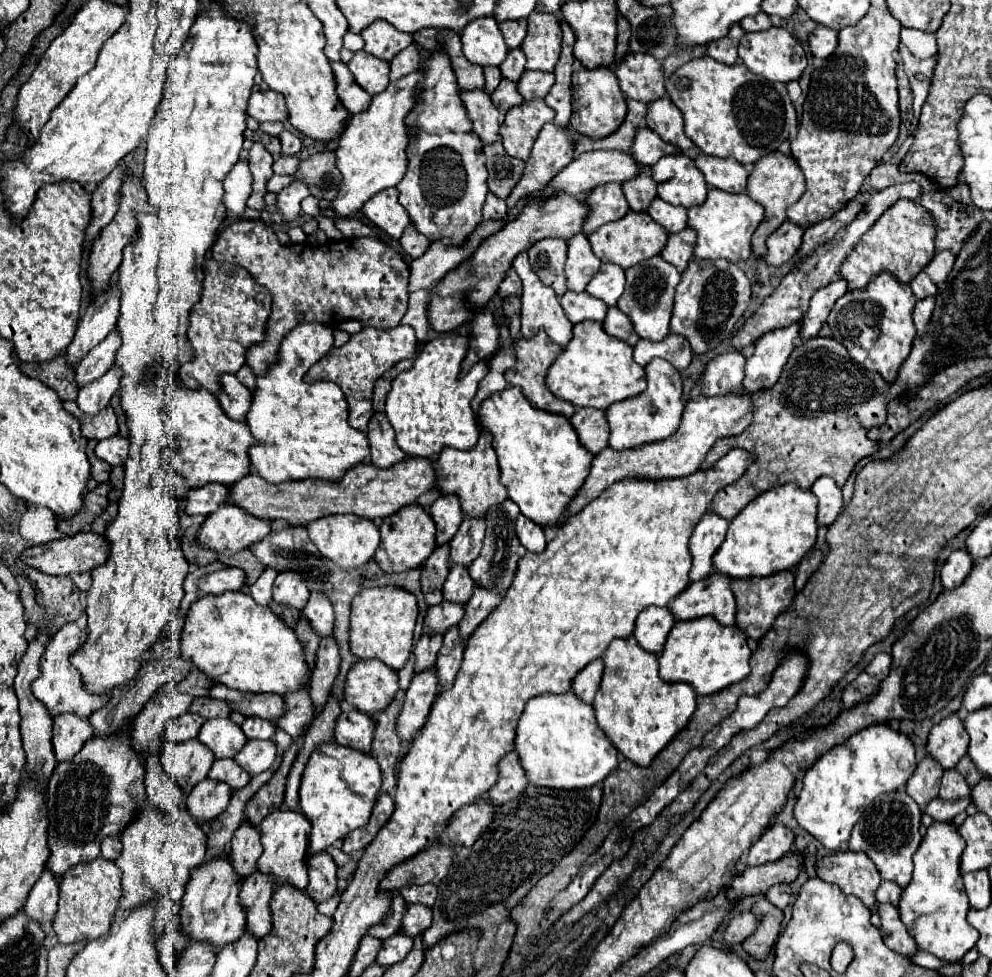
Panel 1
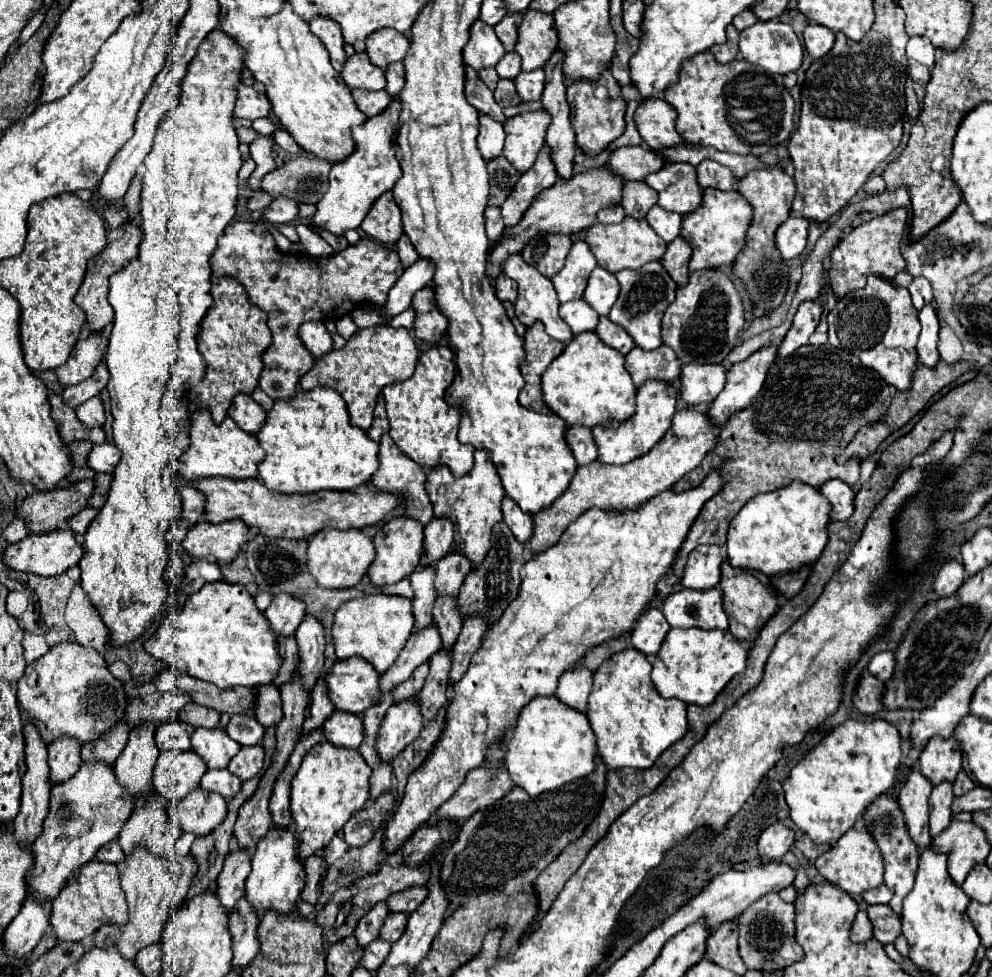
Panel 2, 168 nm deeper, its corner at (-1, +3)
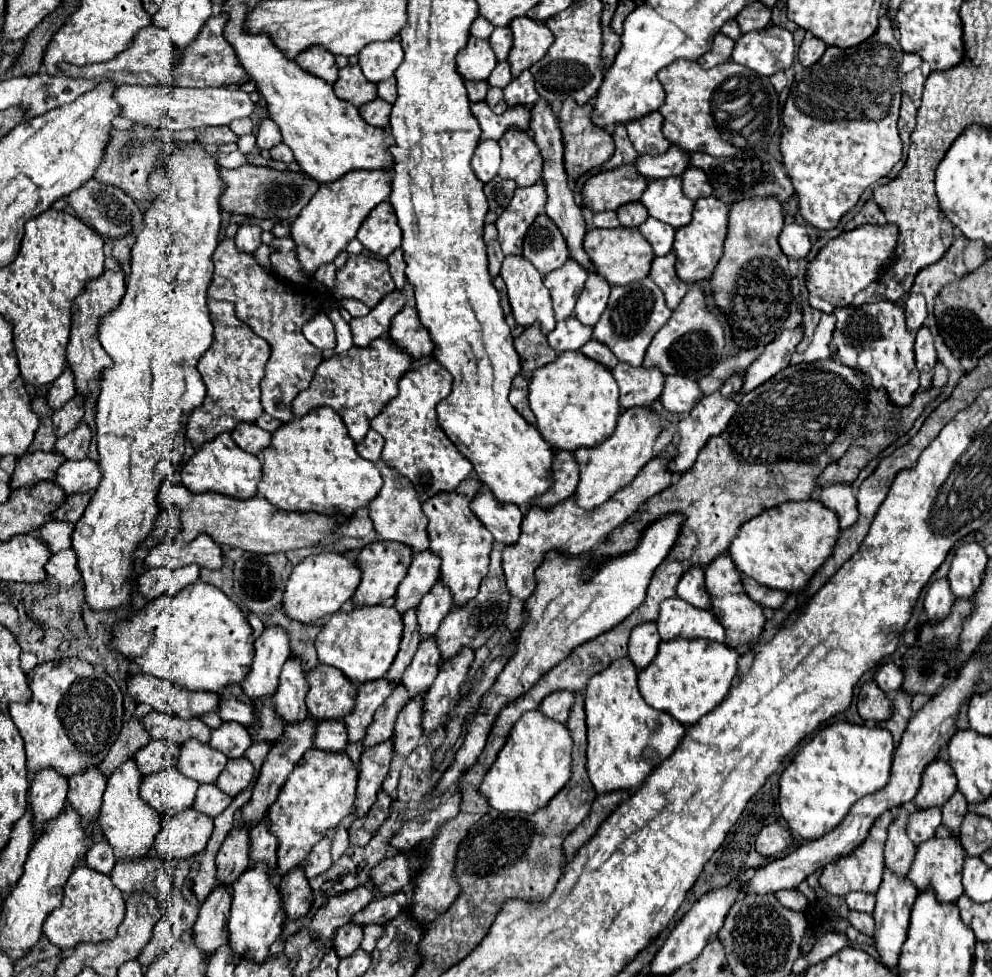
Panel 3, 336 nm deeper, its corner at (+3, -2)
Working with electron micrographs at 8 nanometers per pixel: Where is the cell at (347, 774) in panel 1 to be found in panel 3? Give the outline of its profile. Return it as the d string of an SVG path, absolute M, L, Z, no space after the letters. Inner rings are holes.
M315 747L309 749L305 755L309 755L309 759L301 759L297 763L293 773L289 775L289 779L281 787L277 801L271 805L271 809L267 813L271 833L277 835L277 839L279 839L279 851L277 851L277 873L279 875L285 875L293 867L299 867L307 859L309 851L325 837L327 829L337 827L339 821L353 811L353 803L357 797L357 767L349 759L349 755L327 753L327 751L321 751Z

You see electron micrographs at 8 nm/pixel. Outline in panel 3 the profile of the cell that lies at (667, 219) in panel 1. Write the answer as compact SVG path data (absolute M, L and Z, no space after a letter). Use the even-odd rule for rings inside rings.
M649 217L639 229L641 229L643 237L651 243L655 255L667 255L671 251L673 237L675 237L675 229L673 227Z

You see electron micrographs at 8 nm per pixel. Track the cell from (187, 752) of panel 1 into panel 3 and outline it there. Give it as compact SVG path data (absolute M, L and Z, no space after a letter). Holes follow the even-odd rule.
M163 769L157 773L149 773L141 783L141 797L157 809L163 817L177 815L179 811L193 805L199 783L193 779L185 779L177 769Z

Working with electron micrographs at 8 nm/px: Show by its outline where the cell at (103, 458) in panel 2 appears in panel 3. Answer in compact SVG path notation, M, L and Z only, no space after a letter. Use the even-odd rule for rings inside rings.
M89 457L79 461L65 461L57 469L57 479L55 479L55 483L61 485L61 489L67 495L81 491L95 491L99 481L101 481L101 465Z

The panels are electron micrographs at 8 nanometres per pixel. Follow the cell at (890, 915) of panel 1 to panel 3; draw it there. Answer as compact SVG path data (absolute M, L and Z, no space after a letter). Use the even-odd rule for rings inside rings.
M849 911L849 923L857 929L857 931L861 931L861 933L865 933L865 935L873 935L873 927L875 927L875 923L873 923L873 915L869 913L869 915L865 915L865 913L859 913L859 911Z

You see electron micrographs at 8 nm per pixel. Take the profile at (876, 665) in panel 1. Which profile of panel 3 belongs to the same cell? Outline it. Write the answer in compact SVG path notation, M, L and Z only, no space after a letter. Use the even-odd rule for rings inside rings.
M885 663L877 669L875 673L875 683L887 693L887 691L897 691L901 687L903 673L895 663Z

